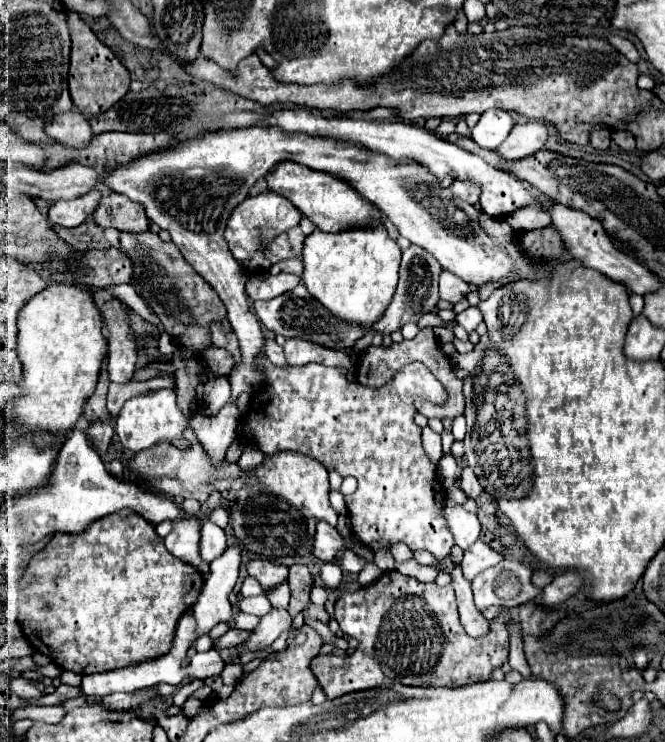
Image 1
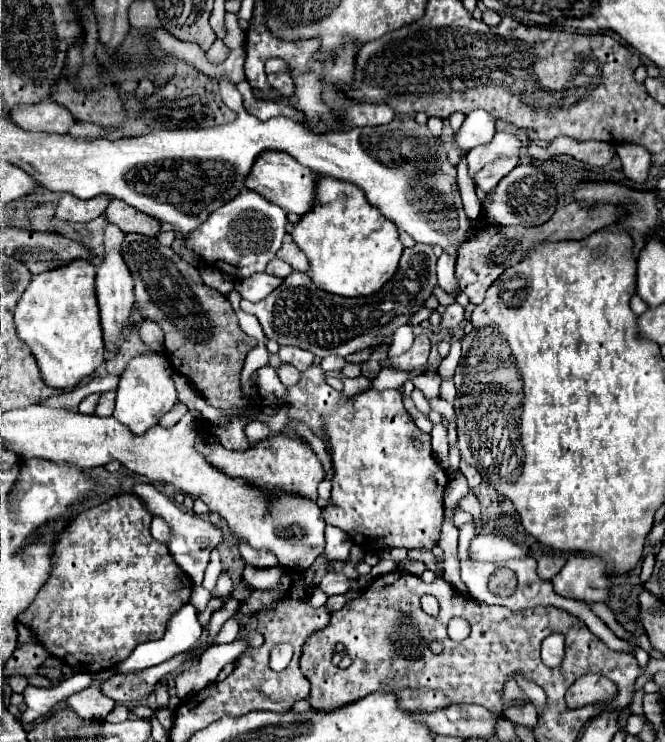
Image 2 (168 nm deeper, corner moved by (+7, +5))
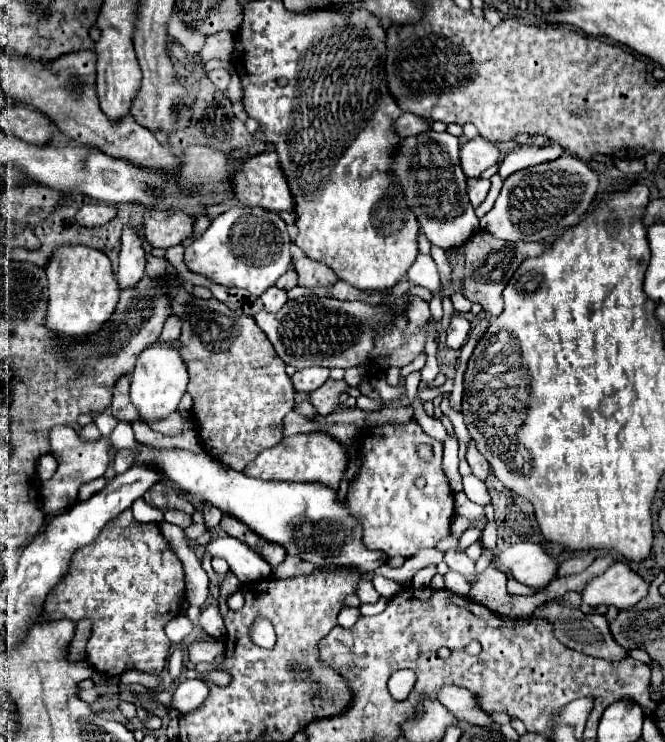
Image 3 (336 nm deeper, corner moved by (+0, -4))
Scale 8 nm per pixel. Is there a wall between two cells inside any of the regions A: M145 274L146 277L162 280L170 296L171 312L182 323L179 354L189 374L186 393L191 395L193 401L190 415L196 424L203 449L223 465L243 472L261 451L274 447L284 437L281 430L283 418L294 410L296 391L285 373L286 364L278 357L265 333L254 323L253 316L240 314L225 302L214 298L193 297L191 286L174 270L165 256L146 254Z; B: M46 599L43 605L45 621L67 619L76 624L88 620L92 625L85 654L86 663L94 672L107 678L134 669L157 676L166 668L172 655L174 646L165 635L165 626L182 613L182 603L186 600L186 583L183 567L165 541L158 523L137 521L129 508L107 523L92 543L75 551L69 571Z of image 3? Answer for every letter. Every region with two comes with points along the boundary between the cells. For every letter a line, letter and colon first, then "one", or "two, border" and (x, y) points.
A: one
B: one

